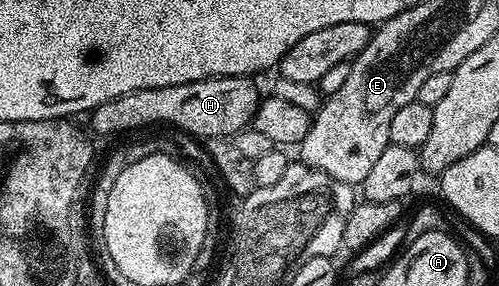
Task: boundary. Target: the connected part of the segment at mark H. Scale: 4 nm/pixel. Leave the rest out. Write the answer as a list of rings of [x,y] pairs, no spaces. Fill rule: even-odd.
[[[217,76],[180,86],[136,90],[112,102],[104,102],[89,113],[90,124],[102,136],[113,132],[134,132],[149,124],[171,124],[182,132],[201,138],[230,138],[253,121],[260,103],[255,81],[248,76]]]

